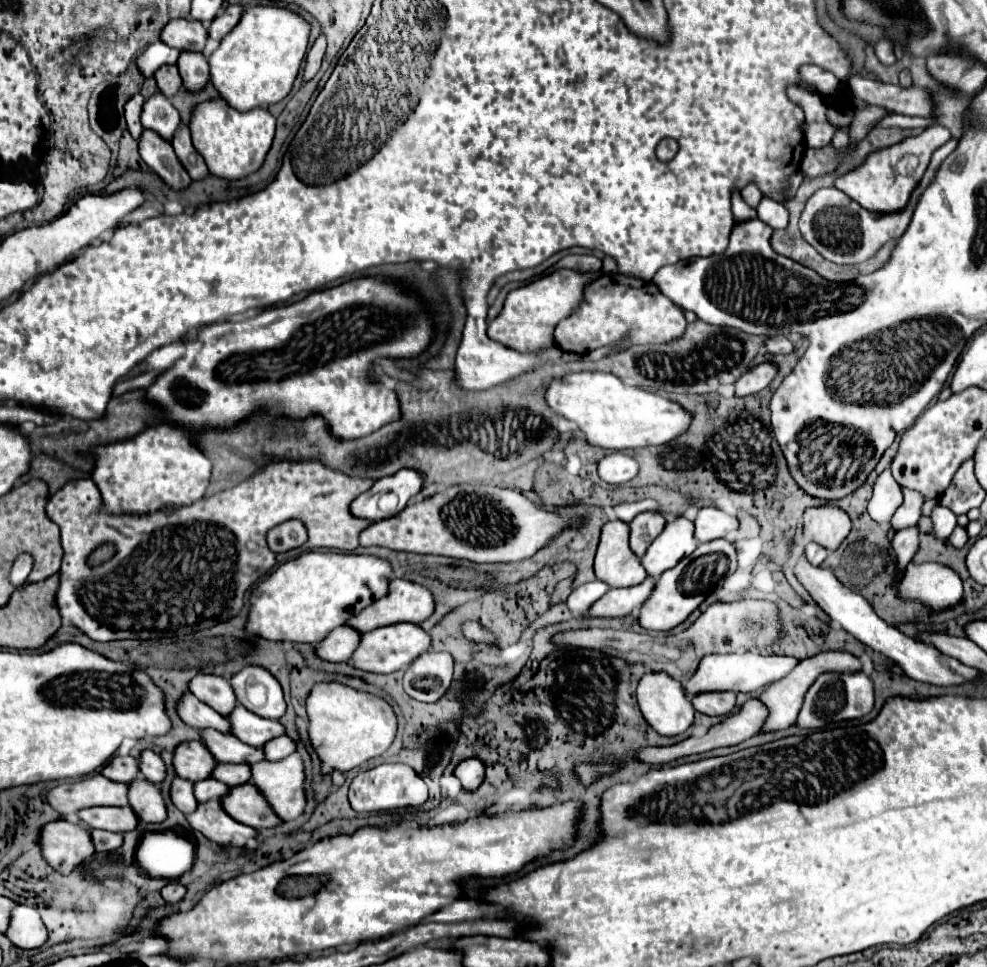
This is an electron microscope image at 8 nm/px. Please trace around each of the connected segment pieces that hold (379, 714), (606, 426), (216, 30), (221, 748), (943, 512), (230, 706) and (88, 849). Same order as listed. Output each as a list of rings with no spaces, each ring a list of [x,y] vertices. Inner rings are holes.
[[[320,682],[312,688],[308,700],[308,740],[320,758],[320,772],[348,772],[362,762],[384,754],[396,736],[396,716],[382,698],[344,688],[338,682]]]
[[[574,372],[550,380],[546,386],[546,404],[558,416],[574,422],[584,434],[586,444],[608,450],[670,450],[666,444],[680,436],[692,420],[690,412],[680,408],[676,402],[642,388],[624,386],[622,380],[606,372]]]
[[[228,6],[228,8],[224,8],[224,12],[220,12],[214,18],[212,26],[210,26],[210,38],[222,40],[238,24],[238,20],[242,18],[242,12],[244,12],[244,6]]]
[[[198,730],[202,744],[210,748],[210,754],[218,762],[234,762],[234,764],[254,764],[264,760],[262,748],[254,748],[248,744],[242,744],[238,738],[230,734],[222,734],[218,730]]]
[[[934,506],[934,510],[930,512],[930,520],[932,520],[932,536],[938,540],[948,540],[948,536],[956,528],[956,516],[944,506]]]
[[[198,674],[188,682],[188,688],[198,700],[208,704],[222,716],[230,714],[230,710],[234,710],[234,706],[238,704],[236,696],[232,692],[232,686],[222,676]]]
[[[66,820],[44,824],[38,844],[44,860],[62,874],[70,874],[78,864],[94,854],[88,830],[82,824]]]

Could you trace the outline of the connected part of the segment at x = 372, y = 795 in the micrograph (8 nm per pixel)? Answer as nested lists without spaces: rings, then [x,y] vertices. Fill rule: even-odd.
[[[406,764],[376,766],[368,772],[358,774],[350,784],[350,804],[356,812],[384,812],[384,810],[398,810],[398,808],[408,808],[408,806],[422,806],[426,800],[428,800],[428,786]]]

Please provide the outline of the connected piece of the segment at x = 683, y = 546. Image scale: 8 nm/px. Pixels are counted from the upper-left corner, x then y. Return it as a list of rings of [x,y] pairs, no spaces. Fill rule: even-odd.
[[[684,516],[666,522],[664,532],[656,536],[642,558],[642,566],[646,568],[648,576],[658,578],[662,572],[674,568],[684,556],[690,556],[698,546],[692,532],[694,524]]]

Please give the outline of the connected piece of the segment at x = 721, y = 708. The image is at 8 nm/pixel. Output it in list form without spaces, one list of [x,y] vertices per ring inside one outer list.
[[[706,692],[692,698],[692,704],[698,712],[708,716],[728,716],[736,706],[734,692]]]

